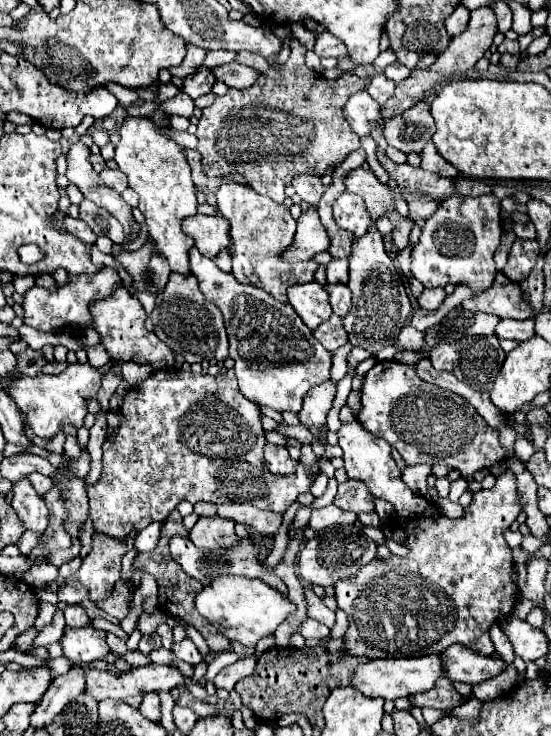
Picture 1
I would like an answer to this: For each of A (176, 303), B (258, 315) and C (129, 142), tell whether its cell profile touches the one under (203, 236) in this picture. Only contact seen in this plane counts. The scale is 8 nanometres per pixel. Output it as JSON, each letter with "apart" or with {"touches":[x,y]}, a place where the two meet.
{"A":"apart","B":{"touches":[201,253]},"C":{"touches":[187,233]}}

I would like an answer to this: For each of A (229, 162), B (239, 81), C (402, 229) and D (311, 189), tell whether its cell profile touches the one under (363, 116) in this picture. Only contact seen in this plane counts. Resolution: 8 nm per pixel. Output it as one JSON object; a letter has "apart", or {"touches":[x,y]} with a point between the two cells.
{"A":{"touches":[346,118]},"B":"apart","C":"apart","D":"apart"}

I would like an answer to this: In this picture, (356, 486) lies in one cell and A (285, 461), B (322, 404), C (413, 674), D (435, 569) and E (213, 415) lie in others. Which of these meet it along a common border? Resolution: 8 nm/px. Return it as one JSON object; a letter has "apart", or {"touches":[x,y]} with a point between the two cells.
{"A":"apart","B":"apart","C":"apart","D":{"touches":[365,484]},"E":"apart"}

